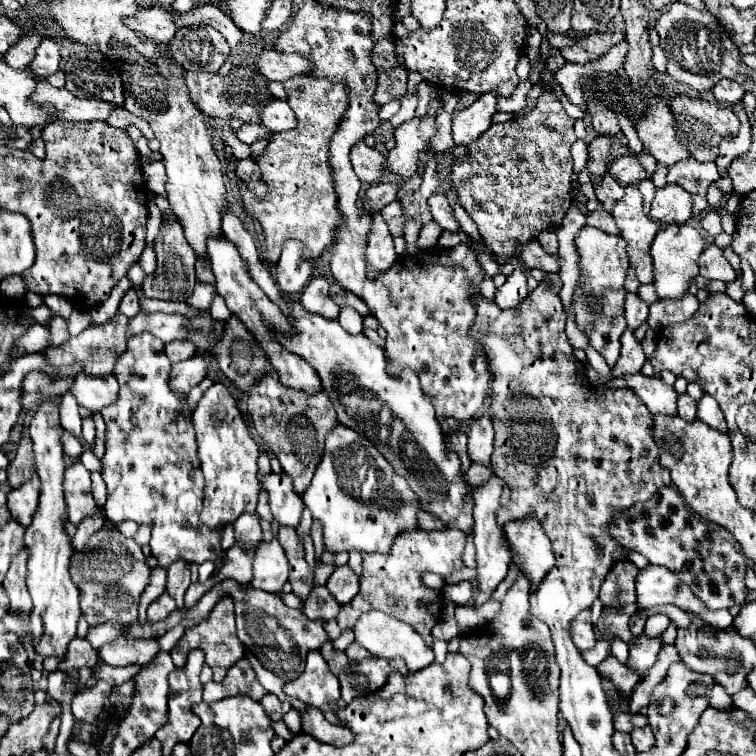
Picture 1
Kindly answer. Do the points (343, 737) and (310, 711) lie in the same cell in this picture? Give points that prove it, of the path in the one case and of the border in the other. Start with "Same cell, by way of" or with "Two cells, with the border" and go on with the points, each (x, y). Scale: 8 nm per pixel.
Same cell, by way of (328, 730)

